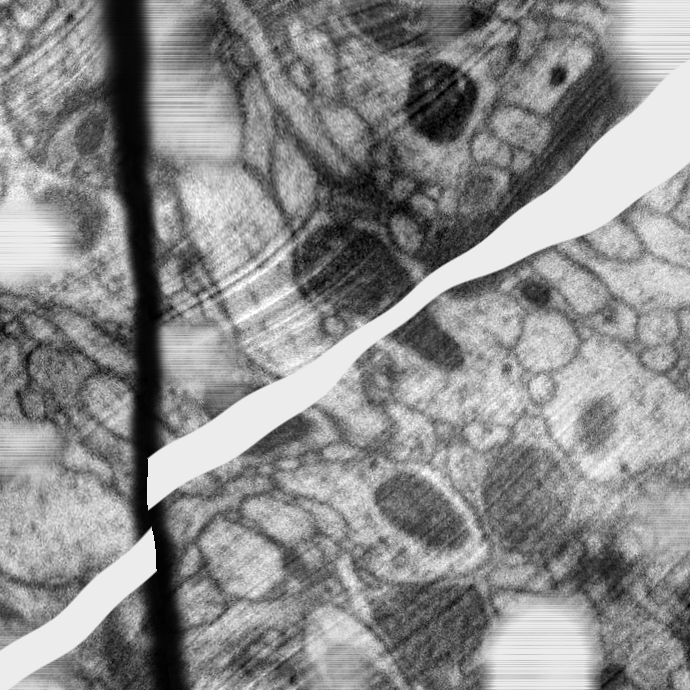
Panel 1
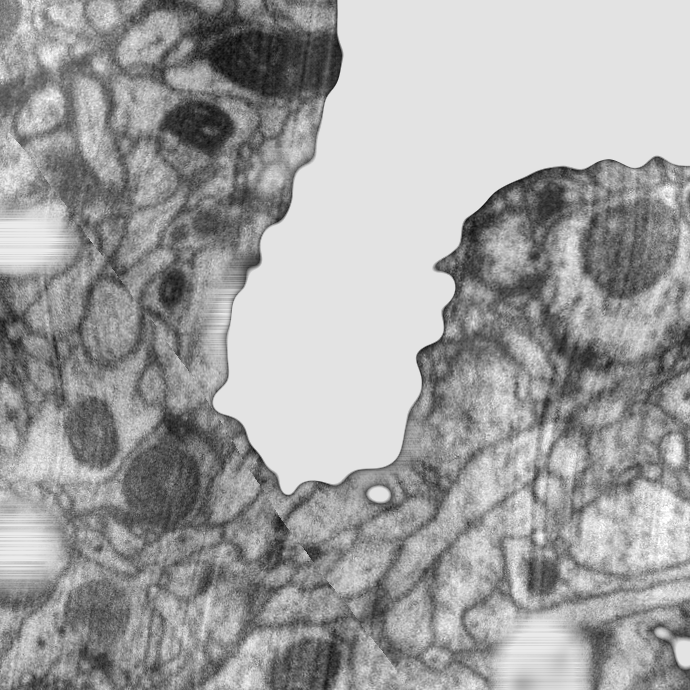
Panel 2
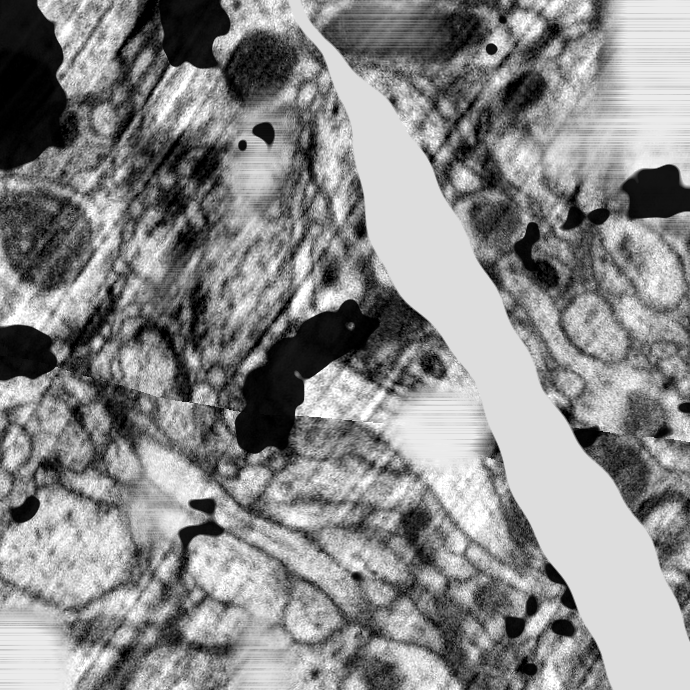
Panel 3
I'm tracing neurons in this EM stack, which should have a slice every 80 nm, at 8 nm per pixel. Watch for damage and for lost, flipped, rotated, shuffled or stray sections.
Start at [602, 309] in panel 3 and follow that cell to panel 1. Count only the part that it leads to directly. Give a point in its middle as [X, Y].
[547, 343]

